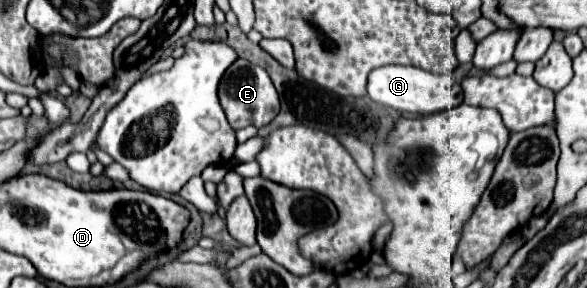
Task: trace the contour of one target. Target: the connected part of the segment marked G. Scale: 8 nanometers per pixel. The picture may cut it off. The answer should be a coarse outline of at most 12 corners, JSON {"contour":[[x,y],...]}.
{"contour":[[382,66],[368,76],[372,102],[410,114],[462,104],[448,74]]}

